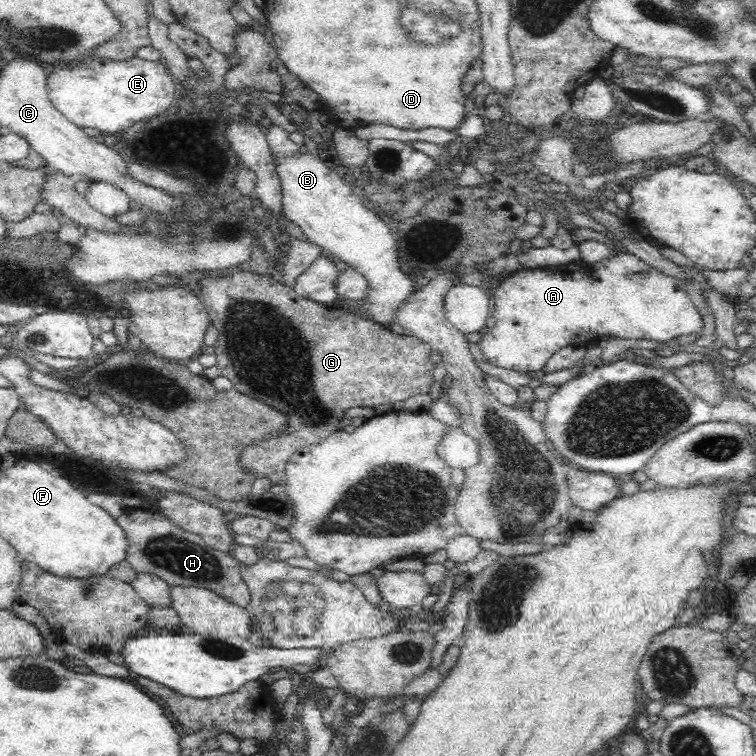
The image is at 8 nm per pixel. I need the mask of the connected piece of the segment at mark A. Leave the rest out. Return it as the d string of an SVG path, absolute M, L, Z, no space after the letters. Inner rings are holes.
M620 251L618 253L612 253L608 258L602 258L598 262L586 262L585 259L580 259L576 262L568 262L566 264L552 265L538 269L521 268L517 272L512 273L510 277L505 277L492 293L495 297L495 307L490 329L478 342L479 348L483 352L486 362L494 364L494 366L499 366L500 368L505 368L506 370L517 370L518 372L534 371L540 373L549 358L565 346L587 346L588 344L594 344L609 337L660 340L660 342L662 340L678 340L680 337L698 334L698 332L702 332L703 328L703 318L696 310L692 301L690 301L690 297L686 293L686 287L682 281L656 270L656 268L646 264L634 254L622 253Z

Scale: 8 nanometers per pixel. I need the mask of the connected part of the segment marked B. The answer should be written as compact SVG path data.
M316 155L280 157L275 167L283 190L285 218L297 224L317 248L366 279L368 296L357 302L359 314L387 328L397 322L397 310L412 296L414 282L400 270L396 234L388 227L387 219L355 194L348 177L338 176Z

